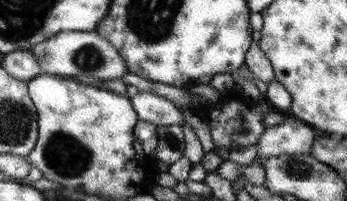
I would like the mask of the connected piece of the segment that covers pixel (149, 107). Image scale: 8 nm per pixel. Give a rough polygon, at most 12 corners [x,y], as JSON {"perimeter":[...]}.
{"perimeter":[[154,92],[132,99],[140,121],[181,125],[182,112]]}

